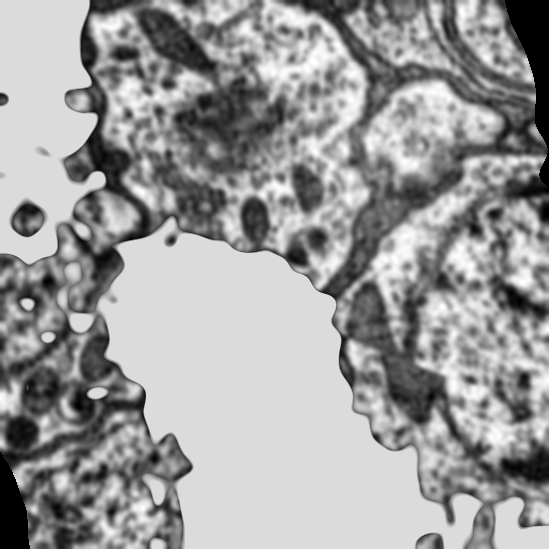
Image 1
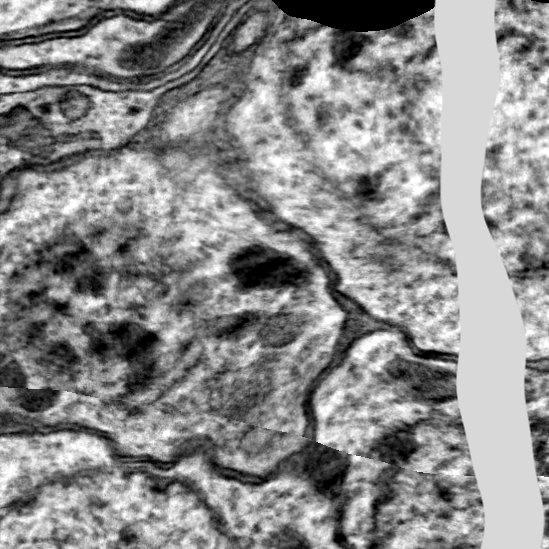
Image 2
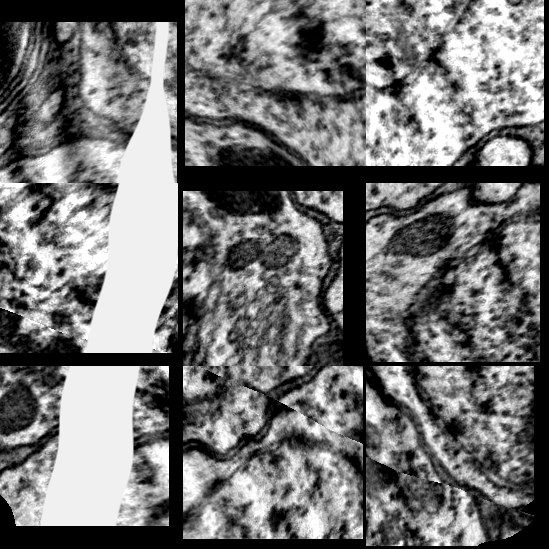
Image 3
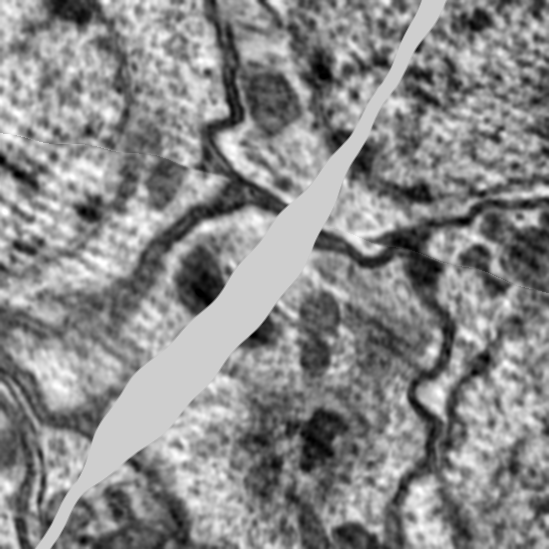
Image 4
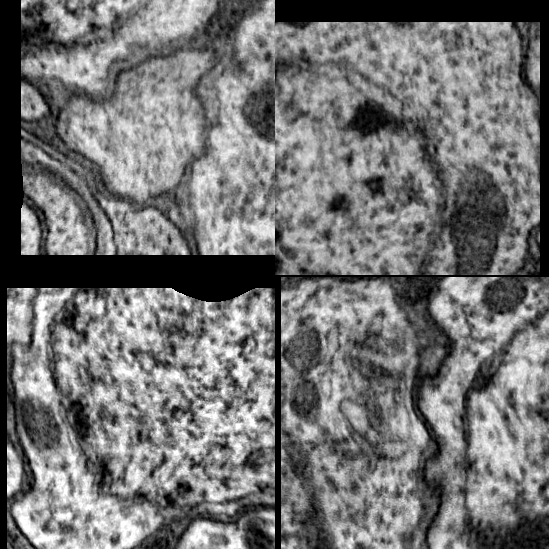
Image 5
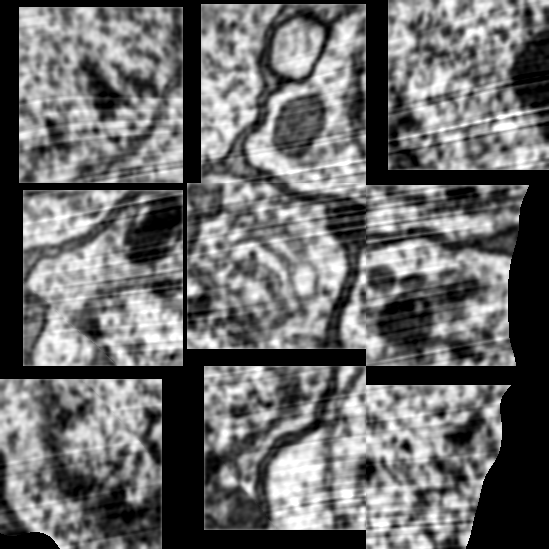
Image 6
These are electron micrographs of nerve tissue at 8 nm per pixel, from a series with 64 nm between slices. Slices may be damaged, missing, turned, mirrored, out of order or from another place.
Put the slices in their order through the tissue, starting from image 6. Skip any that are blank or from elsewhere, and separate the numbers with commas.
6, 3, 2, 4, 1, 5

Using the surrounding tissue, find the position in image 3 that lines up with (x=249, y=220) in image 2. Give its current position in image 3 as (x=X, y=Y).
(x=199, y=131)

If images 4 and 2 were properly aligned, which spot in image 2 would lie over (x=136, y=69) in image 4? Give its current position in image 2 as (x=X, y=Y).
(x=542, y=279)

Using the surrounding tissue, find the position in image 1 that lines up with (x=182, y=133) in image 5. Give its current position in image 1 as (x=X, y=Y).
(x=378, y=144)

